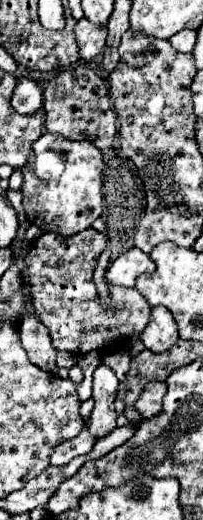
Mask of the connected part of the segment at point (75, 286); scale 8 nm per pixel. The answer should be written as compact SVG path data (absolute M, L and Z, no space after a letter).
M86 229L74 237L60 237L56 233L42 233L26 255L30 293L38 319L48 327L52 347L56 351L68 351L84 355L90 351L106 353L116 345L138 339L150 317L150 305L140 293L126 293L126 289L114 287L114 311L108 309L96 291L92 273L98 257L106 249L106 235L96 229Z

